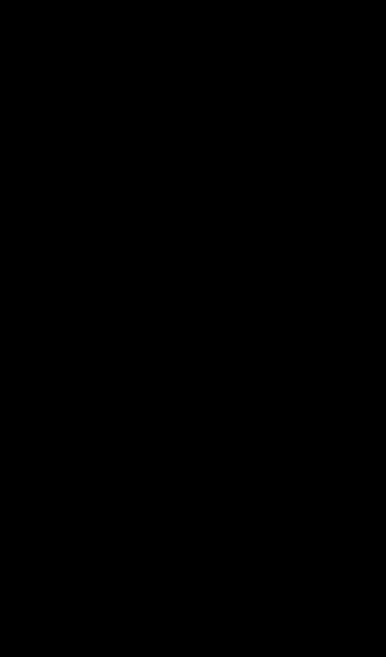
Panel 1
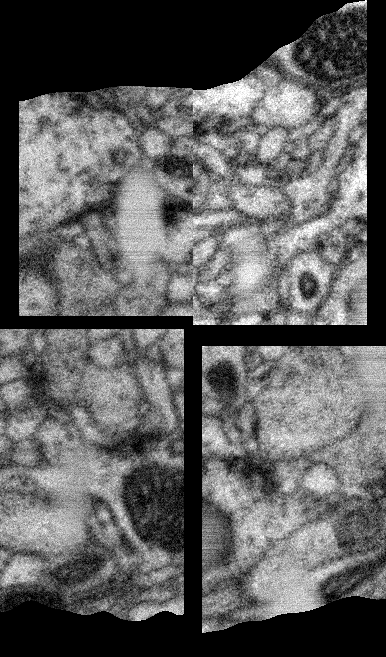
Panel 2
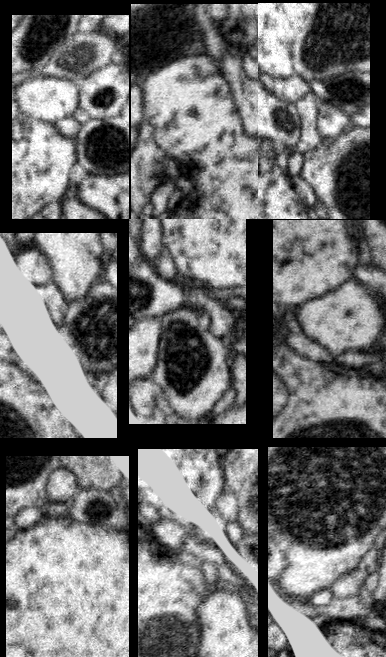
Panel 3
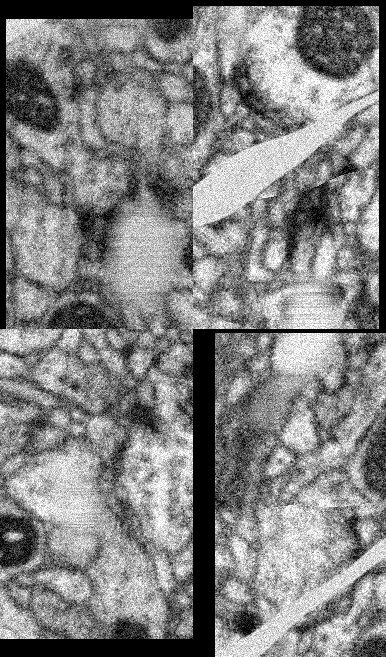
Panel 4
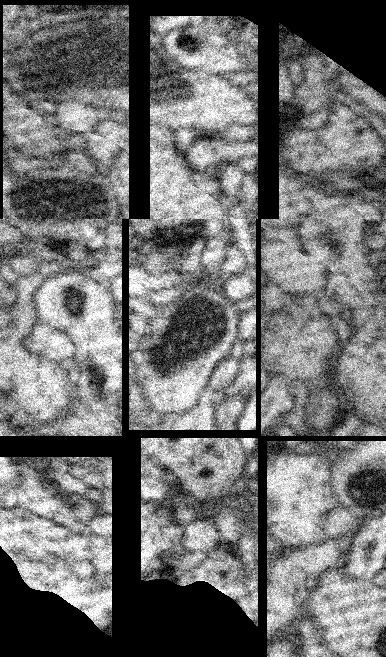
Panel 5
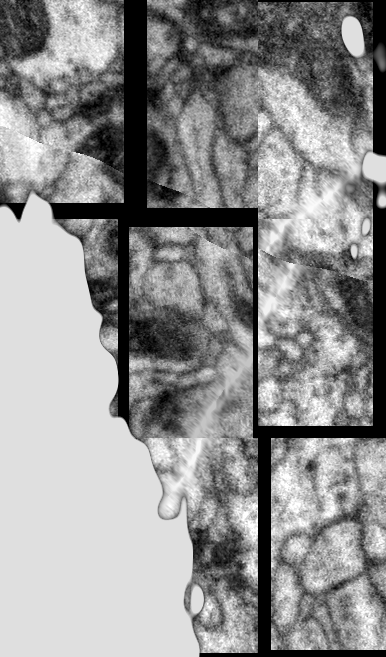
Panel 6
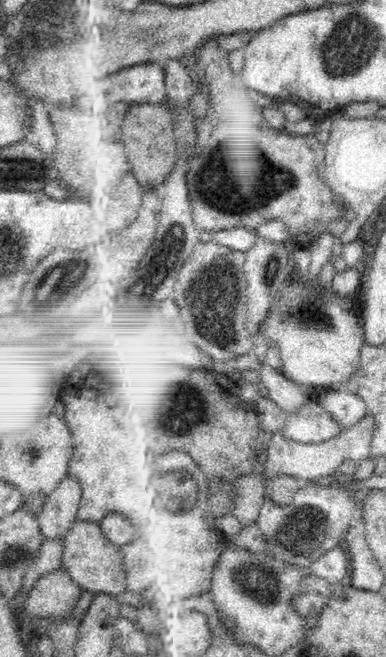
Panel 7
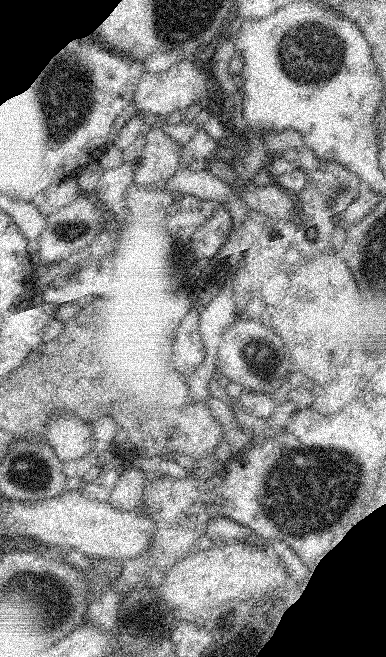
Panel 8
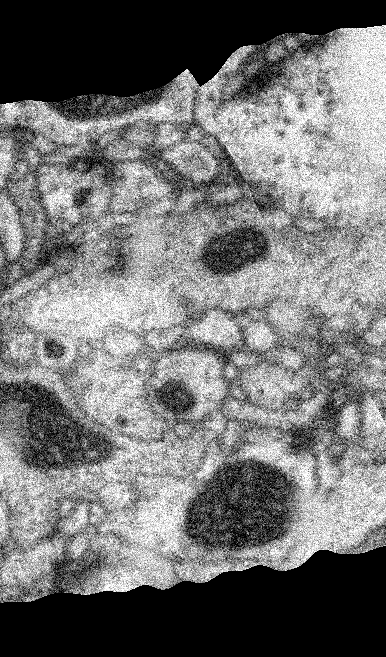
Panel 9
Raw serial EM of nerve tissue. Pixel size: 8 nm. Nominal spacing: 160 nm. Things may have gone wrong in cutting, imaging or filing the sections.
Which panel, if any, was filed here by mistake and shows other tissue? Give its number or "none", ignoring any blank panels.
3

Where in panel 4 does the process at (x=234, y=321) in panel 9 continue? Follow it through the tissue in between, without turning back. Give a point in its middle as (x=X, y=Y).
(x=1, y=365)

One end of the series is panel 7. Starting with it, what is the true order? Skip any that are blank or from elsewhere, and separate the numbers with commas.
7, 6, 5, 4, 2, 8, 9

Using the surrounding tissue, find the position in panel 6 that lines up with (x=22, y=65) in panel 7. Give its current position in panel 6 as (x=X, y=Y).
(x=329, y=74)

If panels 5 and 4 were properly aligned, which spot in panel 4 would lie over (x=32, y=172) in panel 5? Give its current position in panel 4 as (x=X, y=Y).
(x=377, y=401)

